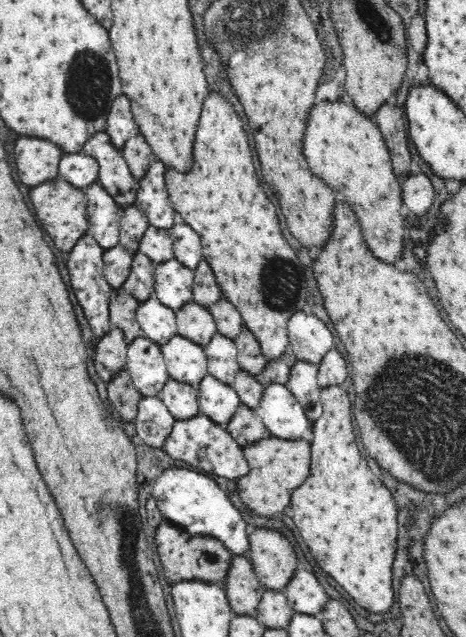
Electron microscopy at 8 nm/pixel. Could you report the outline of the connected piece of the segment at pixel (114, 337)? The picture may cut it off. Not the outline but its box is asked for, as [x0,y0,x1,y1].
[94,327,128,384]

